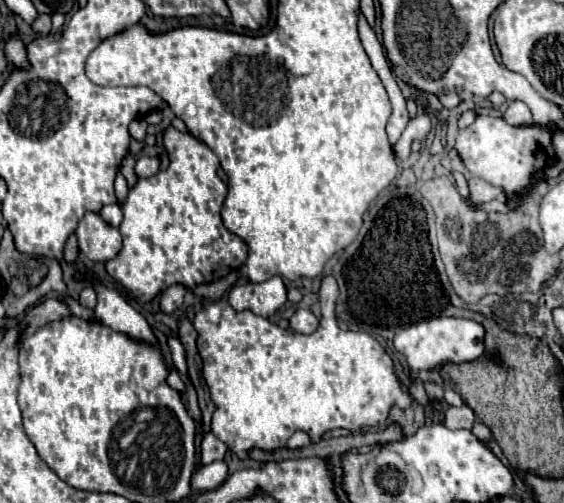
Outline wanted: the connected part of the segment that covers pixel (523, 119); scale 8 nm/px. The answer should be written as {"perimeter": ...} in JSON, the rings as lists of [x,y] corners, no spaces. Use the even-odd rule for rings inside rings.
{"perimeter":[[[510,101],[508,109],[504,113],[506,123],[516,125],[516,127],[524,127],[524,125],[532,125],[532,113],[528,111],[528,107],[522,101]]]}

